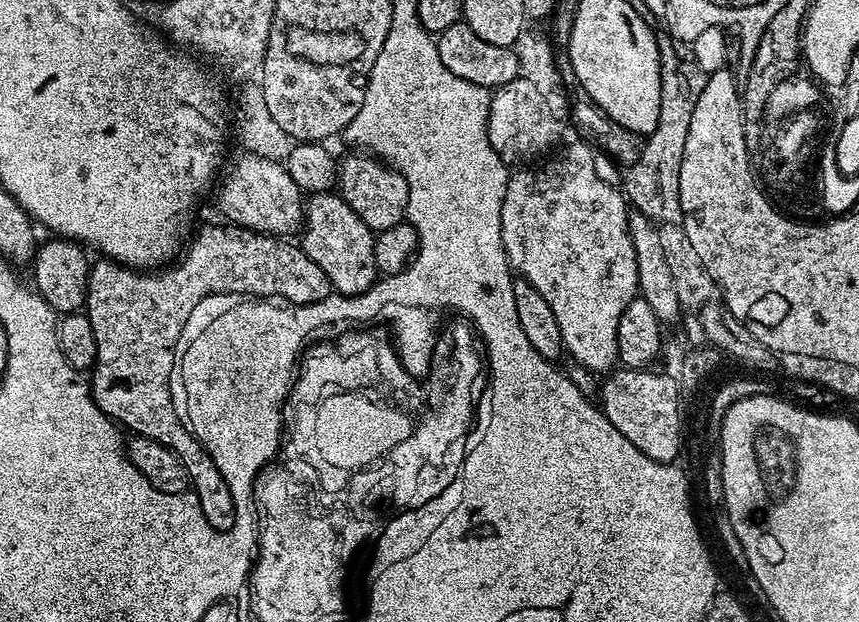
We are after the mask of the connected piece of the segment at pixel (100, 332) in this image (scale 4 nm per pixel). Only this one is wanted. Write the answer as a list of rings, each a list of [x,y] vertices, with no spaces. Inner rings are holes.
[[[219,223],[208,224],[200,229],[197,227],[194,235],[187,241],[183,255],[159,270],[125,268],[114,260],[97,259],[97,264],[95,261],[88,270],[86,315],[93,327],[94,342],[97,343],[96,363],[90,371],[92,401],[103,410],[109,420],[117,425],[125,424],[132,431],[130,433],[168,447],[186,468],[191,491],[198,498],[201,517],[210,522],[214,530],[229,532],[235,524],[235,506],[226,479],[222,478],[207,450],[186,427],[181,413],[176,413],[176,400],[172,397],[174,373],[178,368],[176,343],[179,342],[192,311],[211,292],[237,292],[237,297],[240,298],[275,298],[289,304],[313,304],[333,295],[334,289],[330,278],[326,278],[326,273],[314,263],[314,258],[307,256],[299,243],[279,236],[267,236],[249,228],[239,228],[236,224]]]

